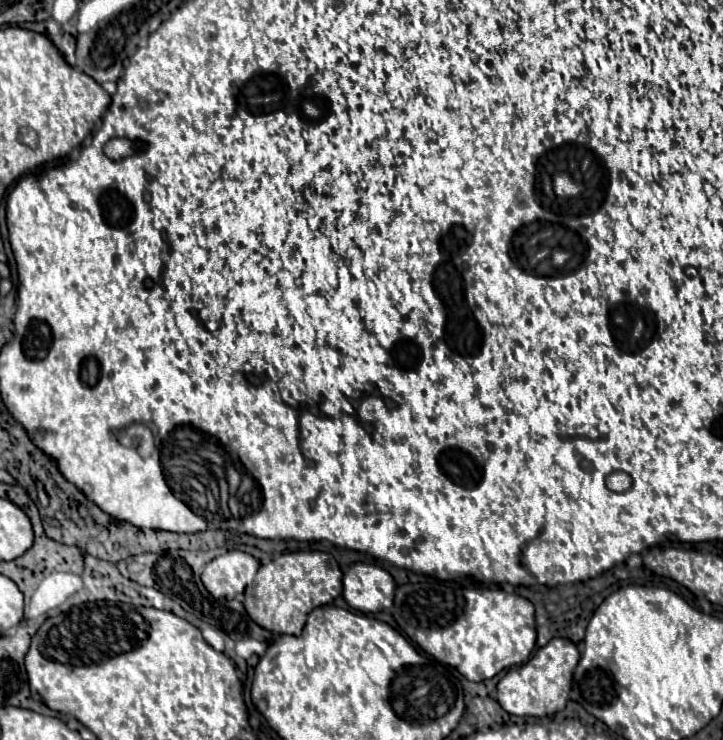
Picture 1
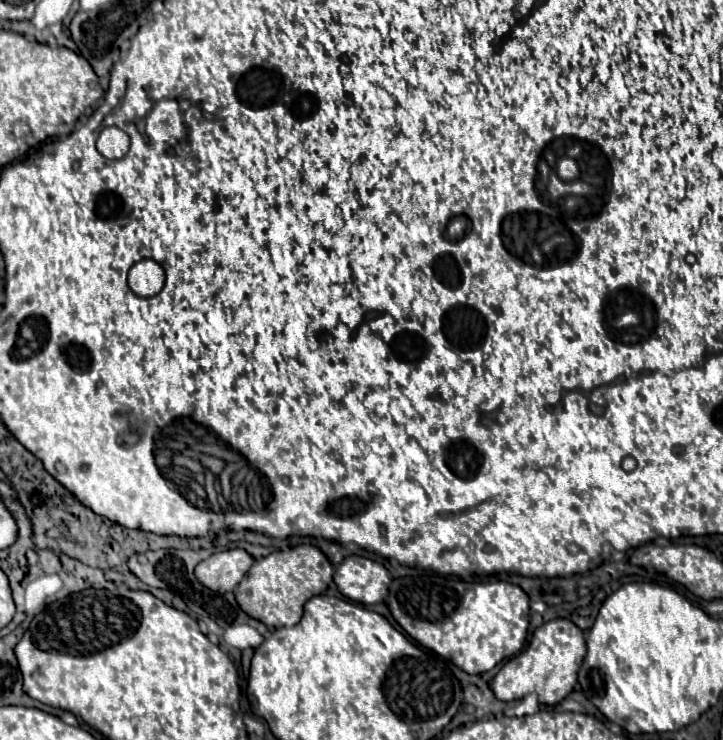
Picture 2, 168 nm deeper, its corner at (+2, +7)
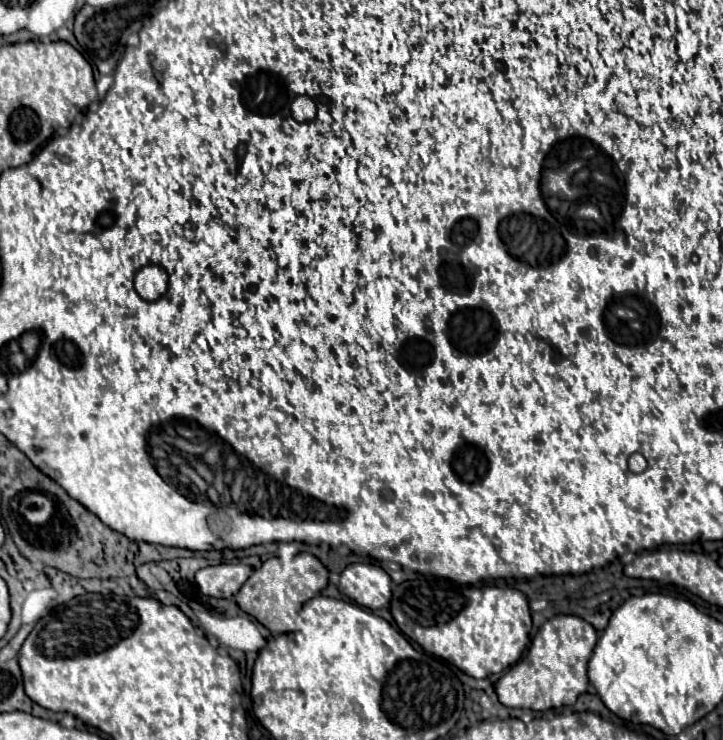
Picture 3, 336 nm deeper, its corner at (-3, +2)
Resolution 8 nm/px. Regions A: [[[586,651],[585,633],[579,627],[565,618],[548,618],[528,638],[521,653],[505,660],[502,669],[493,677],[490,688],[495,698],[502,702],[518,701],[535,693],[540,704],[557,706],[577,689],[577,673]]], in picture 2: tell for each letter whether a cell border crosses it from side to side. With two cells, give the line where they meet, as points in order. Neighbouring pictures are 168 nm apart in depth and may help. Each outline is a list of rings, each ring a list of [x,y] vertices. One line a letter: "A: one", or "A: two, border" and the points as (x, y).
A: one

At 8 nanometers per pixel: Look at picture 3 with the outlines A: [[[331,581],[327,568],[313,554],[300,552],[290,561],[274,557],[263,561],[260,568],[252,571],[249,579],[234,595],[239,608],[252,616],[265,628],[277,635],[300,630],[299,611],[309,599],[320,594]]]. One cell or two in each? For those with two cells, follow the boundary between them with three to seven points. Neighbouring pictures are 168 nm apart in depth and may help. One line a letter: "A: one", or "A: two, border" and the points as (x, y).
A: one

